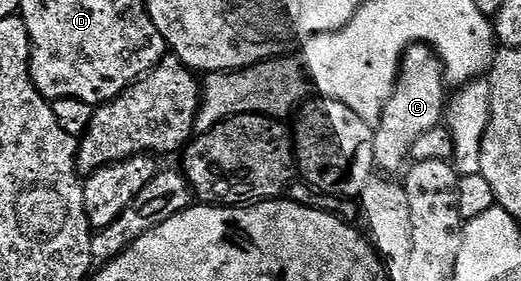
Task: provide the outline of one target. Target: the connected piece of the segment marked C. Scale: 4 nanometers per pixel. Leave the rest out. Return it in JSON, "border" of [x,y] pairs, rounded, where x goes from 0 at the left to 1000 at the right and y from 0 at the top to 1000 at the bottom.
{"border":[[[789,157],[766,231],[758,331],[750,338],[750,359],[739,377],[735,416],[726,427],[720,456],[720,580],[733,609],[735,598],[743,609],[737,616],[772,616],[791,566],[789,537],[793,520],[800,520],[808,477],[823,477],[823,463],[852,438],[852,388],[862,352],[862,313],[858,320],[856,310],[854,246],[843,196],[827,174],[825,157]]]}

